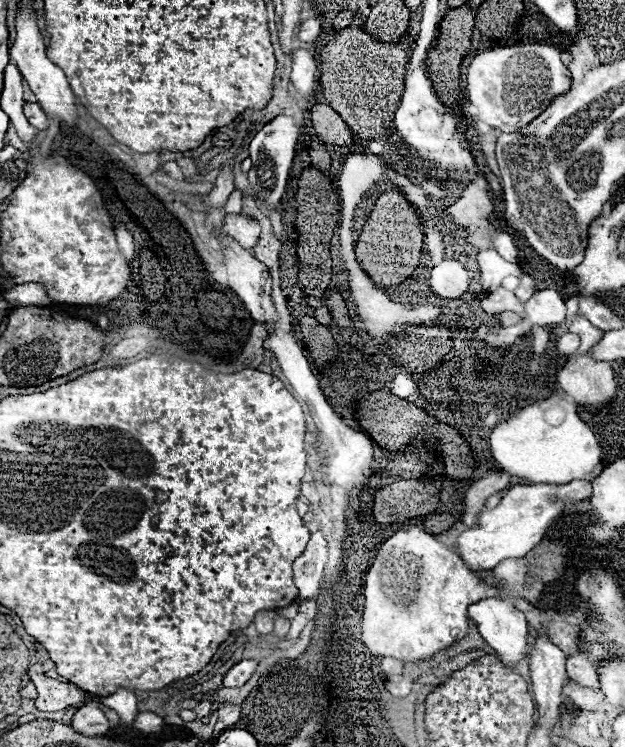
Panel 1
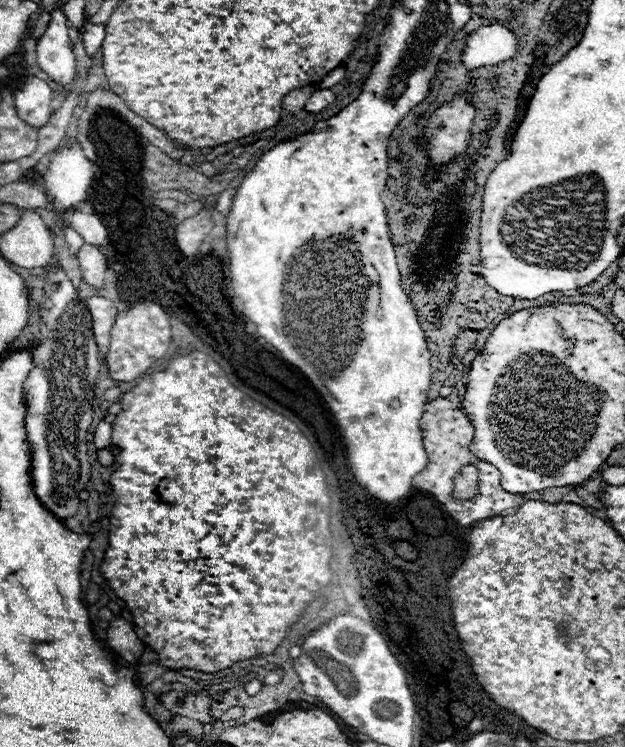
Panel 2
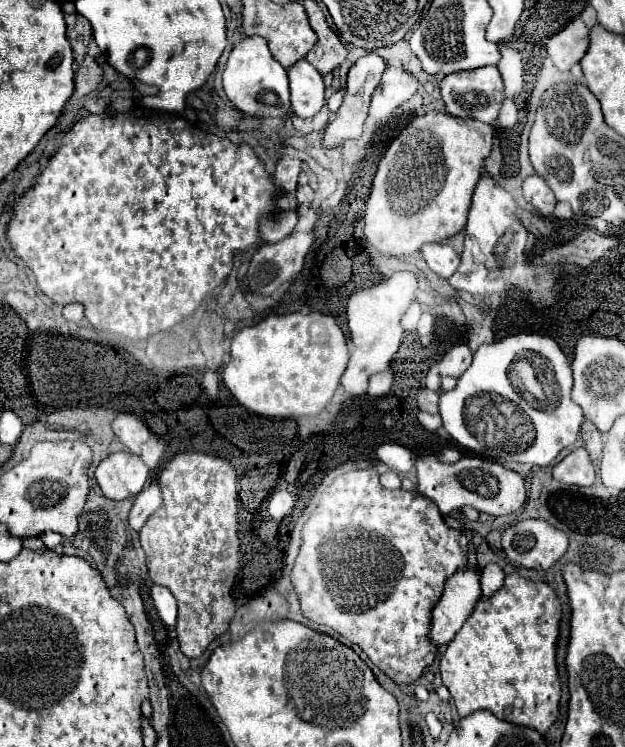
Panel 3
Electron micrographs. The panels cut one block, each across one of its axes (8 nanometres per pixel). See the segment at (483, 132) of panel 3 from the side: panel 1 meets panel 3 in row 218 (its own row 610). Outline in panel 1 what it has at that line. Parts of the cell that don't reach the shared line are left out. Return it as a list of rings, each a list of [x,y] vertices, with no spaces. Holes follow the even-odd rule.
[[[414,526],[398,530],[382,544],[368,570],[362,640],[376,656],[390,656],[404,662],[430,658],[466,636],[466,610],[470,604],[500,594],[500,590],[484,584],[478,574],[468,570],[454,550],[432,538],[434,534],[414,530]],[[370,614],[378,614],[378,626],[370,626]]]

